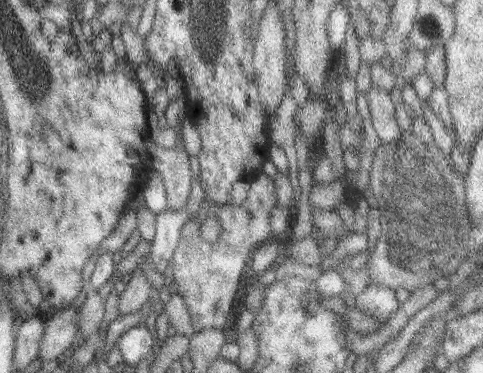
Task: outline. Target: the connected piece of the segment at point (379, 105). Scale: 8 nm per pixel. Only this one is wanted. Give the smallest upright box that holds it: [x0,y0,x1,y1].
[364,85,402,153]

